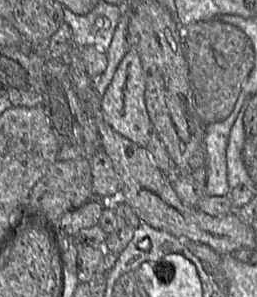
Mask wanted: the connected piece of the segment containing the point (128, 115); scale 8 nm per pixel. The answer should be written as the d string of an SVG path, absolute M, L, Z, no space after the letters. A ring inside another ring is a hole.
M130 50L119 64L111 84L102 97L102 110L105 120L116 132L142 147L147 147L154 132L146 108L145 90L140 57L135 50Z

